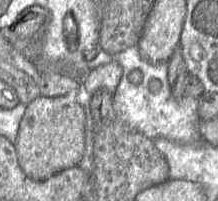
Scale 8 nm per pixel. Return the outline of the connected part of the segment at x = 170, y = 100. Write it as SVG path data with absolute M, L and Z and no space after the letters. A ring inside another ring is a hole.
M132 46L115 55L101 49L91 61L87 61L90 70L116 60L122 67L122 76L113 94L113 108L120 120L139 131L146 137L155 140L164 137L178 144L194 144L202 141L199 131L201 119L198 113L198 98L184 96L175 99L168 83L169 61L151 63L144 60L138 46ZM138 70L142 73L140 84L130 81L130 74Z

